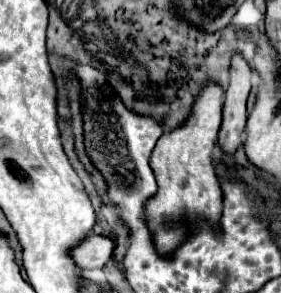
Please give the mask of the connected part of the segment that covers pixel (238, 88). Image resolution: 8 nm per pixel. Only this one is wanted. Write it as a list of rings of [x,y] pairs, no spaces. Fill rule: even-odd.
[[[233,53],[231,59],[231,81],[225,91],[223,105],[223,125],[219,131],[221,151],[233,153],[241,145],[241,135],[245,129],[247,97],[251,91],[251,67],[241,53]]]

